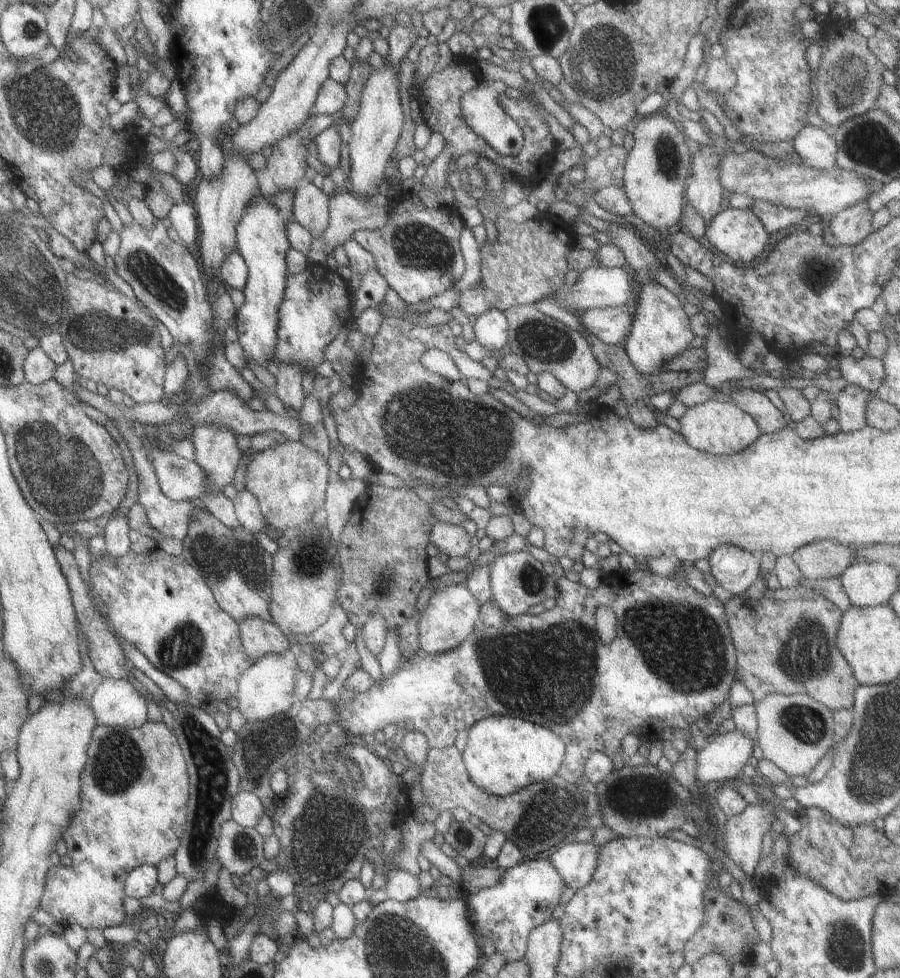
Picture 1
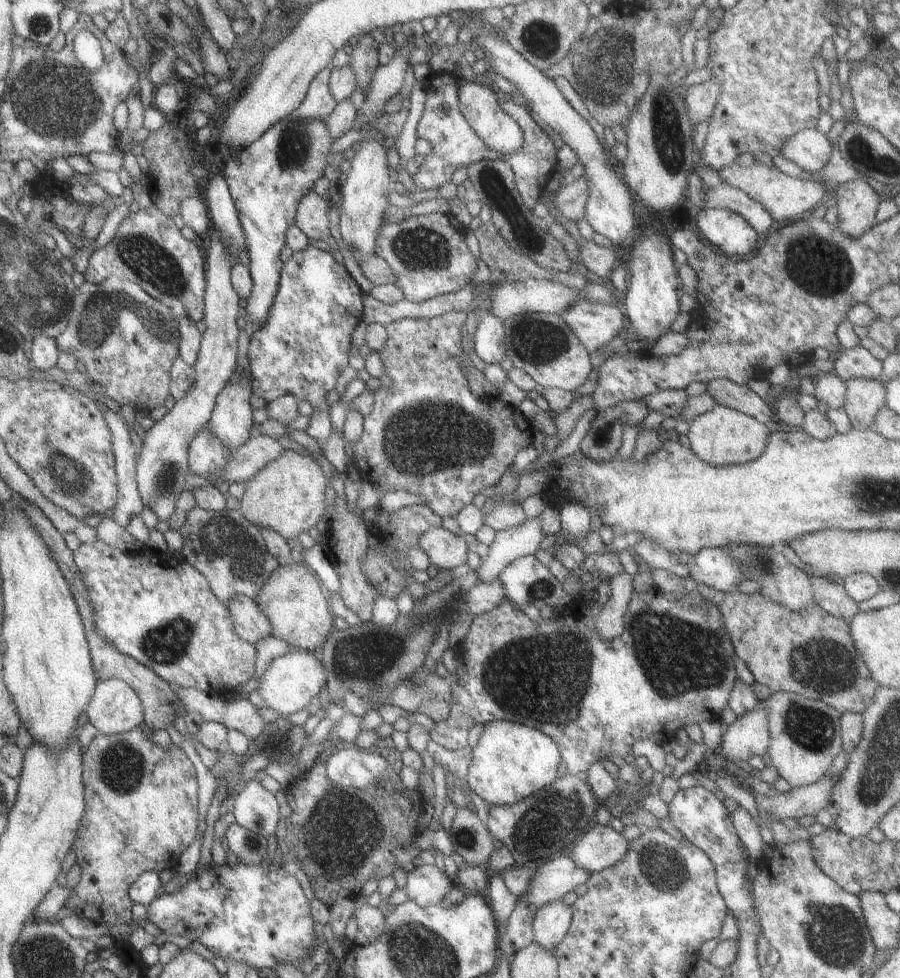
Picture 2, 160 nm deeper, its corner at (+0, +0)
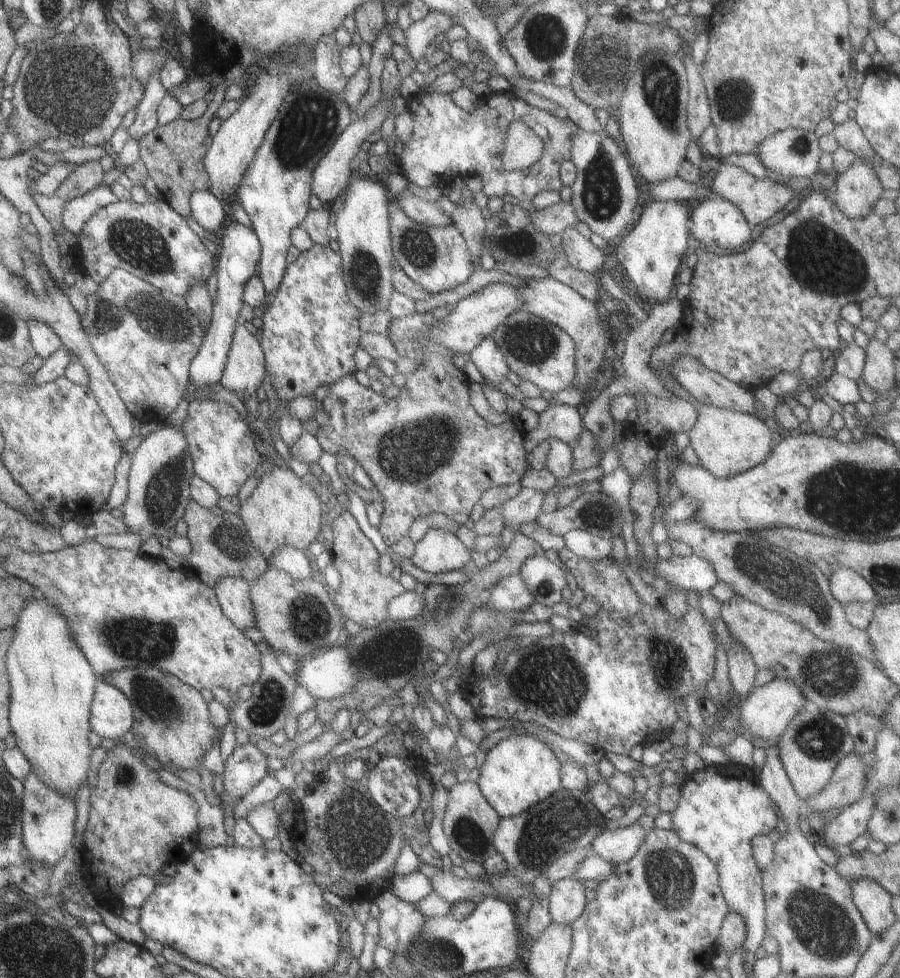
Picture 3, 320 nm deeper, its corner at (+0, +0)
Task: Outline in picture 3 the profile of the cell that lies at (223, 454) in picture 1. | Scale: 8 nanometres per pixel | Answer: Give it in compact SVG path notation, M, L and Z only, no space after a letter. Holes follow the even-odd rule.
M241 320L236 323L219 382L223 388L236 395L255 394L266 372L259 341L258 336L242 325Z

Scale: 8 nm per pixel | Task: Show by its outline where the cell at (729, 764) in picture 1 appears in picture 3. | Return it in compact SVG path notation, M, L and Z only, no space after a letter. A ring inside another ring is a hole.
M773 677L769 682L754 687L746 694L745 698L740 702L738 712L740 720L739 733L741 735L744 730L749 730L753 736L771 739L771 742L775 742L782 730L787 726L787 723L798 713L798 710L803 705L808 704L796 684L788 680L792 679Z

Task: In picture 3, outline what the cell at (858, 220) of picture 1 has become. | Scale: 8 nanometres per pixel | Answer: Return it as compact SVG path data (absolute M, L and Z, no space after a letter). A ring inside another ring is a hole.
M865 161L852 162L833 183L832 196L837 210L847 218L862 217L872 210L876 198L881 197L882 186L874 170Z

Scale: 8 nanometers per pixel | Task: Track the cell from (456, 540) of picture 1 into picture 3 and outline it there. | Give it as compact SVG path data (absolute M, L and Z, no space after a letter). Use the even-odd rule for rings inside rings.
M434 527L414 542L410 560L419 570L437 574L463 567L471 561L470 554L453 533Z

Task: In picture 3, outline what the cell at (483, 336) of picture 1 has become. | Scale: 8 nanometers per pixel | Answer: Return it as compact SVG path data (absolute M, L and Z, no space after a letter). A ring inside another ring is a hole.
M489 335L483 338L466 358L473 362L483 379L487 378L492 383L507 379L508 364Z

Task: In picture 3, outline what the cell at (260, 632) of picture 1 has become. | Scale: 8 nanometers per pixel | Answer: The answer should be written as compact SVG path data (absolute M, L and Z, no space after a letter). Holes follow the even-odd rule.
M221 577L212 586L221 612L241 632L254 626L249 587L248 580L241 577Z

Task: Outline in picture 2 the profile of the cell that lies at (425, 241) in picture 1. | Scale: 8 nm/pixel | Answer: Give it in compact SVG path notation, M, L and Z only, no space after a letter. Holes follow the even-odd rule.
M450 213L407 216L401 222L382 224L373 254L387 262L403 299L419 303L468 286L477 259L467 249L464 234L462 225Z

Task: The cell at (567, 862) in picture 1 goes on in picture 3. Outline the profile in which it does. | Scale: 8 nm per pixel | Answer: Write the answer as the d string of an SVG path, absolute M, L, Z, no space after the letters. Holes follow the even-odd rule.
M636 822L623 828L604 830L589 846L593 855L615 865L629 860L639 850L647 830Z

